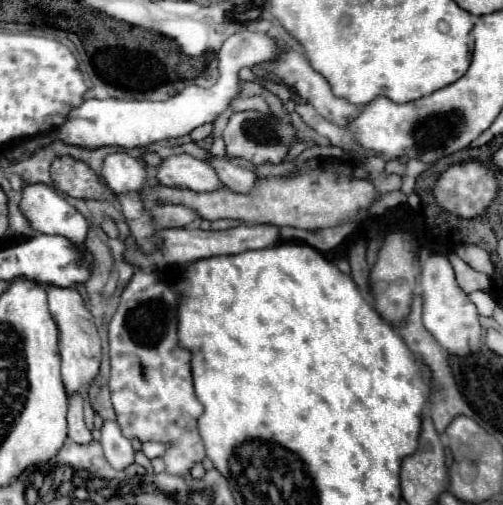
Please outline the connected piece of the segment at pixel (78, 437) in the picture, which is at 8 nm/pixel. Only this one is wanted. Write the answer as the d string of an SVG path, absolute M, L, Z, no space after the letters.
M80 394L68 398L68 438L76 444L90 444L92 442L92 432L84 424Z

